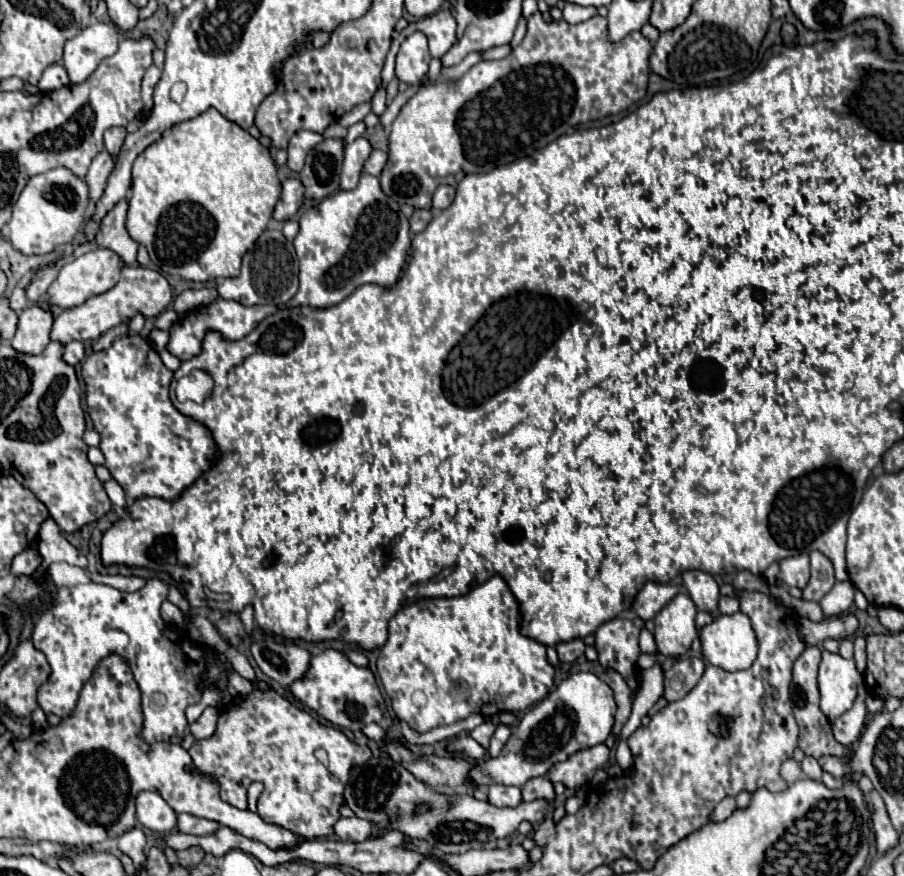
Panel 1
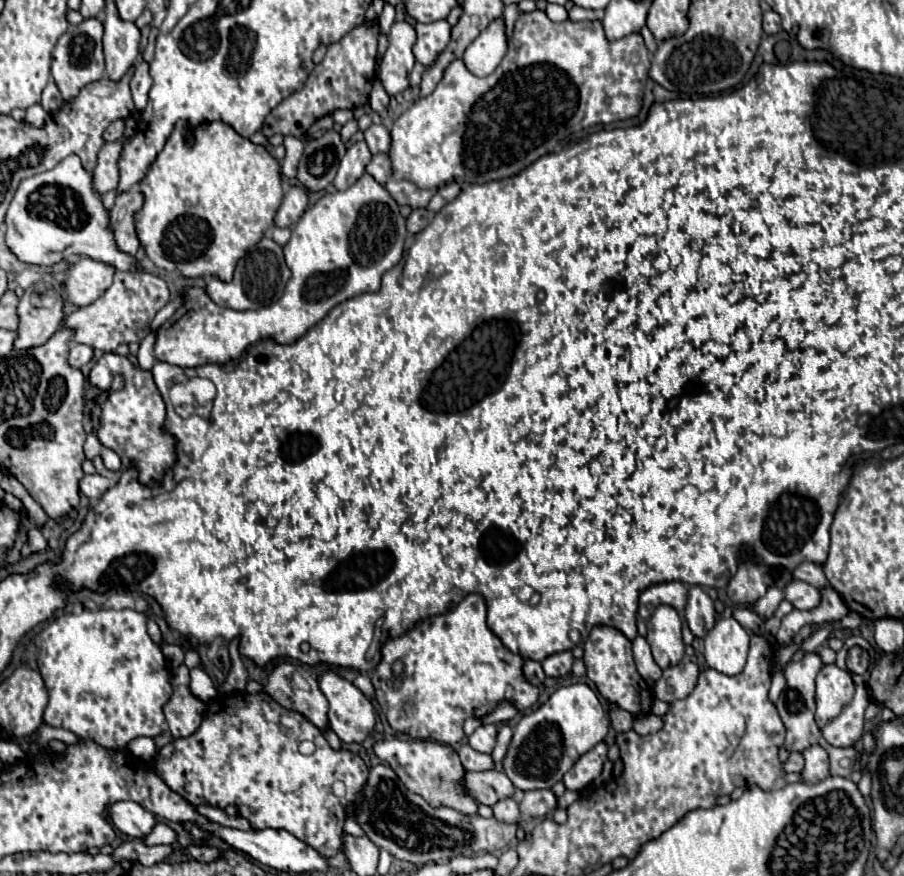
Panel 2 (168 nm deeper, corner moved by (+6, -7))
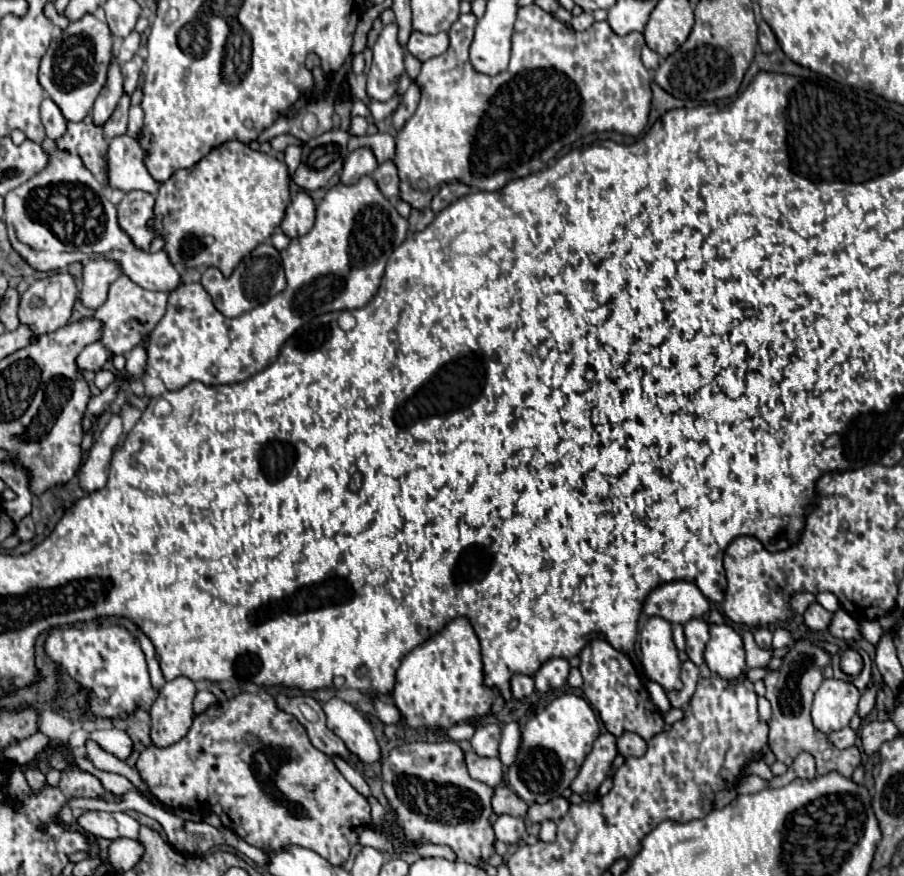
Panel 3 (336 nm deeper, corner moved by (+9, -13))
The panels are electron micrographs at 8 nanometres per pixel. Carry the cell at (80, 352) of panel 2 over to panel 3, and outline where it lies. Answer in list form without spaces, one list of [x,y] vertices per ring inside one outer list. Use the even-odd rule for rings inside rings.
[[[96,341],[96,343],[92,343],[92,345],[88,345],[80,355],[78,355],[78,367],[82,369],[82,371],[86,371],[86,369],[90,369],[90,371],[100,371],[102,367],[104,367],[104,363],[106,361],[110,361],[112,359],[112,353],[100,343],[100,341]]]

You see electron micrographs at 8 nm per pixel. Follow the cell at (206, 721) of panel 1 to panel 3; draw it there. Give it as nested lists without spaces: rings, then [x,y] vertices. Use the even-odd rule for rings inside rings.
[[[176,677],[160,689],[158,699],[150,707],[150,739],[156,747],[170,747],[188,733],[194,719],[194,695],[196,687],[186,677]]]

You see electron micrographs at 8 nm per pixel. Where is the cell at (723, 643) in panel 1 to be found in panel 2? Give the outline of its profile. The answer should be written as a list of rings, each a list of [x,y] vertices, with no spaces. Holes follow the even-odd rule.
[[[733,617],[719,619],[703,639],[703,657],[707,667],[723,675],[741,673],[747,661],[747,653],[749,635]]]

